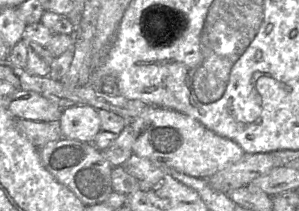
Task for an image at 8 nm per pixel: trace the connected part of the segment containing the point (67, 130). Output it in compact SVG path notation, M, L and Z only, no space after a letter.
M74 105L62 110L58 121L62 137L92 143L101 130L97 110L89 105Z

